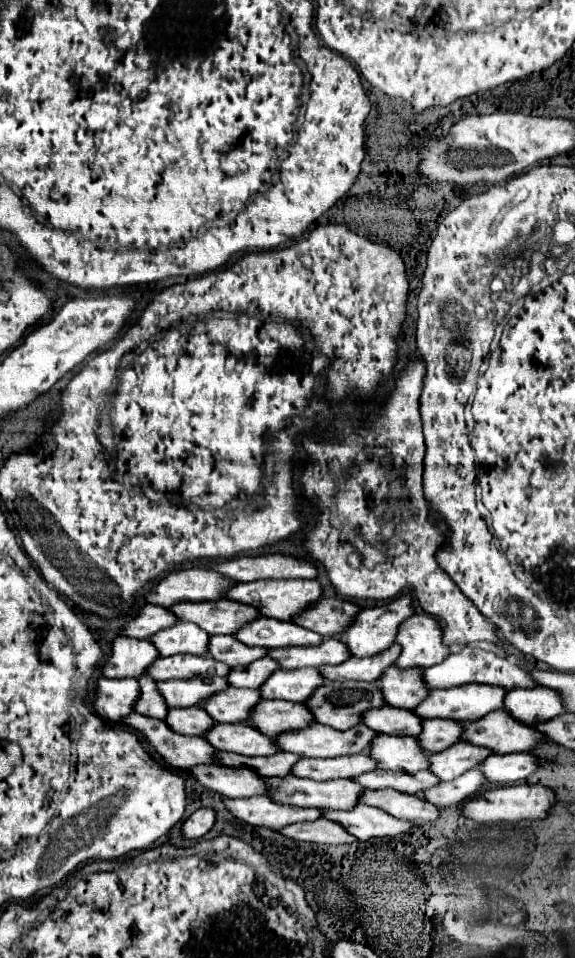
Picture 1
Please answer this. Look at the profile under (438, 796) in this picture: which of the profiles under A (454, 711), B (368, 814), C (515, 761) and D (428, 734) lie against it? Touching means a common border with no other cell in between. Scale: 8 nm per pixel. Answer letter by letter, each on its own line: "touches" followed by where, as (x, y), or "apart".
A: apart
B: apart
C: touches (483, 776)
D: apart

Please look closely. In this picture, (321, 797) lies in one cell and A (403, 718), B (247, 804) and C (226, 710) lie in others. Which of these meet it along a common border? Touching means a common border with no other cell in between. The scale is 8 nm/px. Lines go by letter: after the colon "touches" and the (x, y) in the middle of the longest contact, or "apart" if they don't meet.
A: apart
B: touches (288, 805)
C: apart

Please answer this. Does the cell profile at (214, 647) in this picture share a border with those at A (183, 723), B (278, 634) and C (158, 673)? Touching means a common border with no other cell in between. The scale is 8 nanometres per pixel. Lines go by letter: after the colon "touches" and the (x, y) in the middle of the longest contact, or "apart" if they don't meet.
A: apart
B: touches (247, 645)
C: touches (217, 660)

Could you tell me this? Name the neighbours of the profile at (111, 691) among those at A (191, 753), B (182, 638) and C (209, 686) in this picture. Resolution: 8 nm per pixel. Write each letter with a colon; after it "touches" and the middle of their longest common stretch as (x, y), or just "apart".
A: touches (124, 717)
B: apart
C: apart

